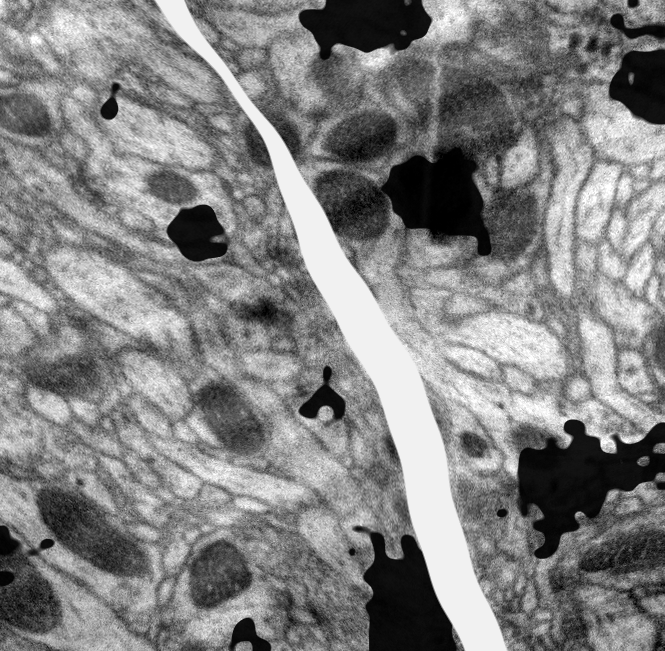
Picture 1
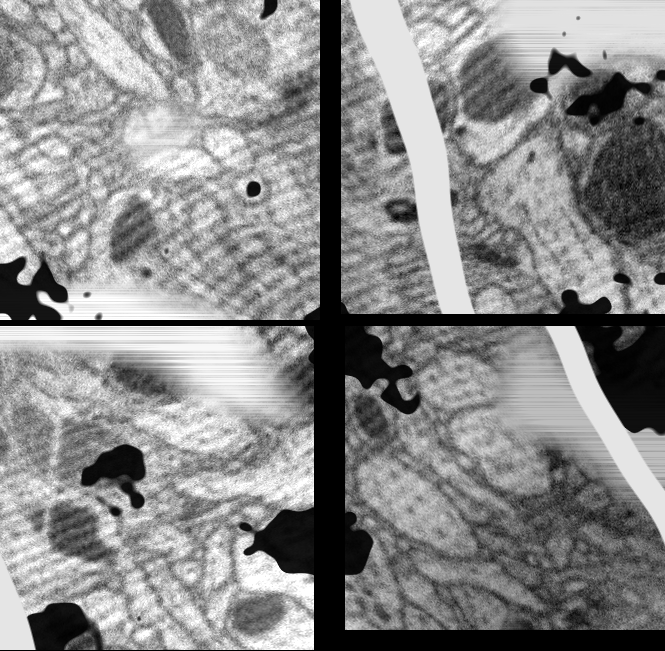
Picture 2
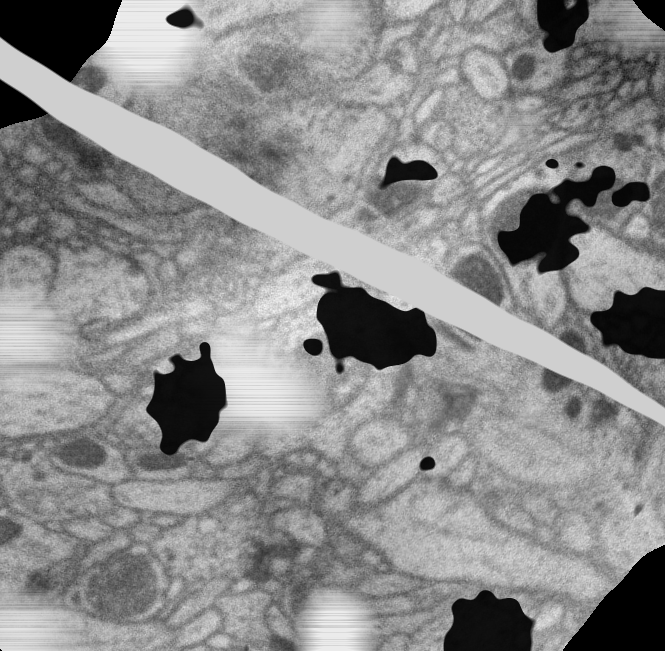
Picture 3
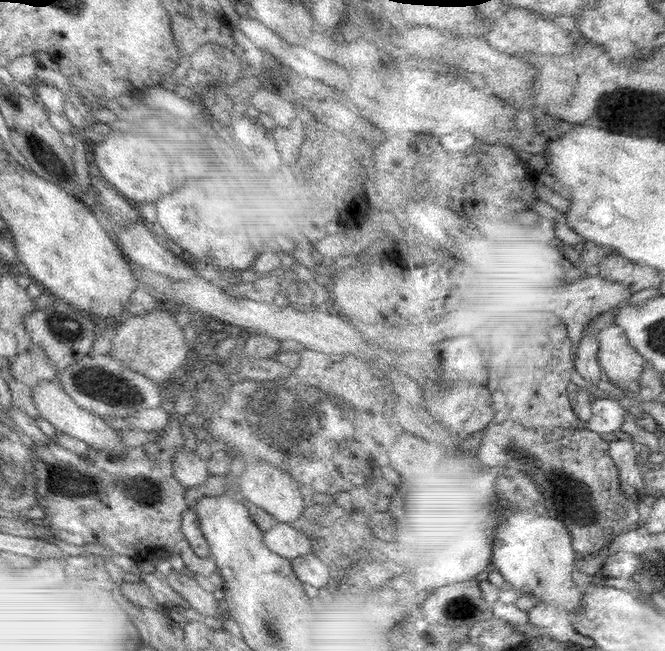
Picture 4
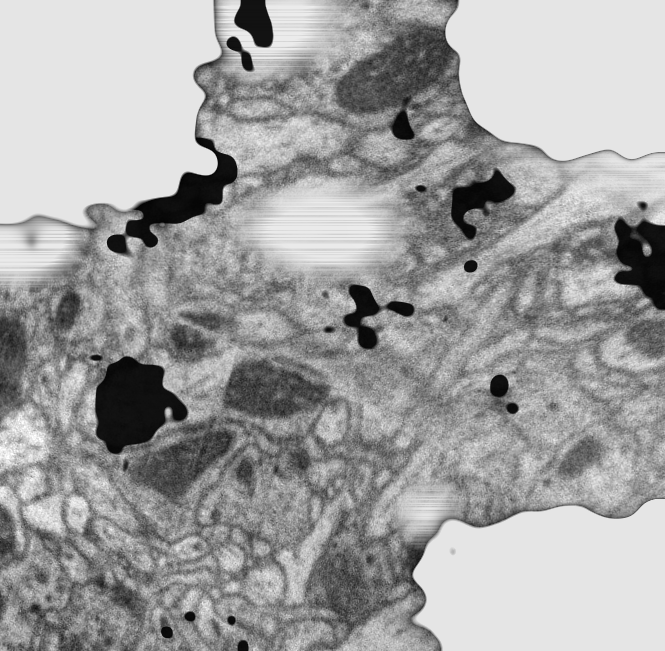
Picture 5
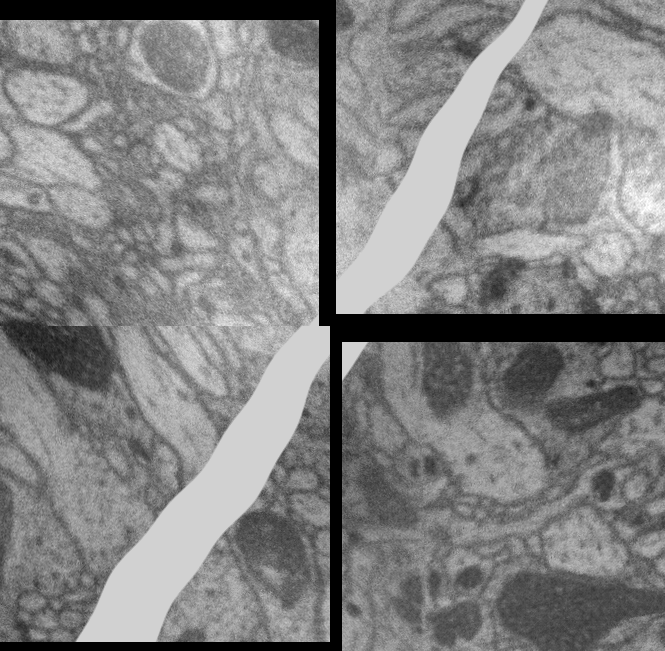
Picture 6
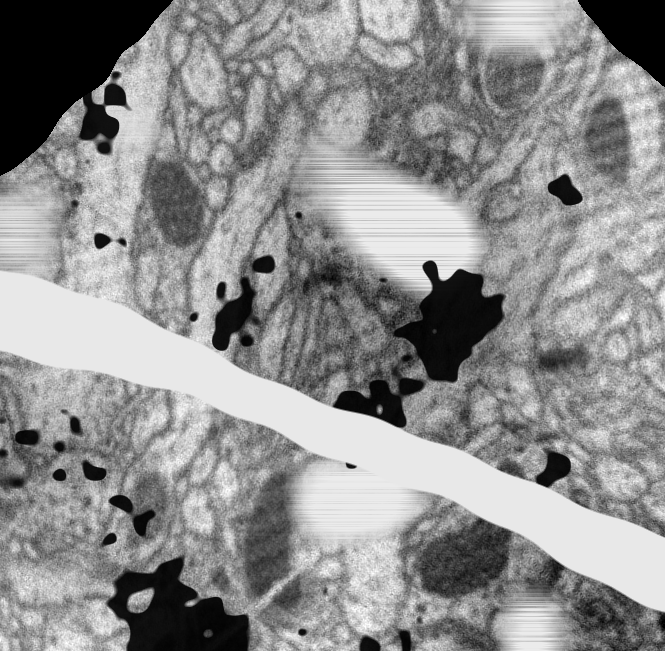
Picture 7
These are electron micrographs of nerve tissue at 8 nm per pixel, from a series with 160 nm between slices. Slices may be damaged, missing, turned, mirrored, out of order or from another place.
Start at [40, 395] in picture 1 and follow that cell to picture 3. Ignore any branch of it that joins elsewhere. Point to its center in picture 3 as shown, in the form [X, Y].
[92, 530]

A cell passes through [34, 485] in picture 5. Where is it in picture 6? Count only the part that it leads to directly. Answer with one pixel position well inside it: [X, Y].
[649, 544]

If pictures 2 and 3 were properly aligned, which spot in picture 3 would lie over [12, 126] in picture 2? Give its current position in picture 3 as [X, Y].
[188, 606]

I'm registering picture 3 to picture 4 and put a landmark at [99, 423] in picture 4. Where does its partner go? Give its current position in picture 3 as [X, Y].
[162, 488]

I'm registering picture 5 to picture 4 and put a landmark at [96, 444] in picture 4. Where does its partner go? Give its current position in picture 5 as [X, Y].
[429, 97]

